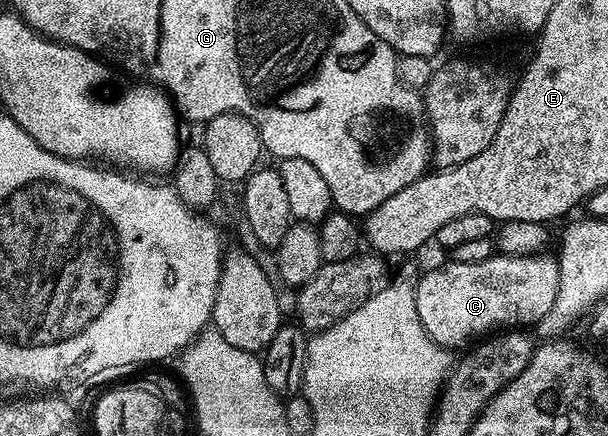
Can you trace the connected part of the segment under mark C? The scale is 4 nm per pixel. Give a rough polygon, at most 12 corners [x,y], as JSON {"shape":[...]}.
{"shape":[[497,253],[446,262],[415,283],[431,341],[538,324],[557,260]]}

